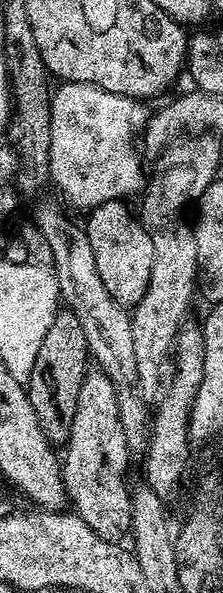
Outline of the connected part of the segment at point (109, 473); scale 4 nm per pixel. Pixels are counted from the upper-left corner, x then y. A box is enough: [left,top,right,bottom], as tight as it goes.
[62,371,132,541]

